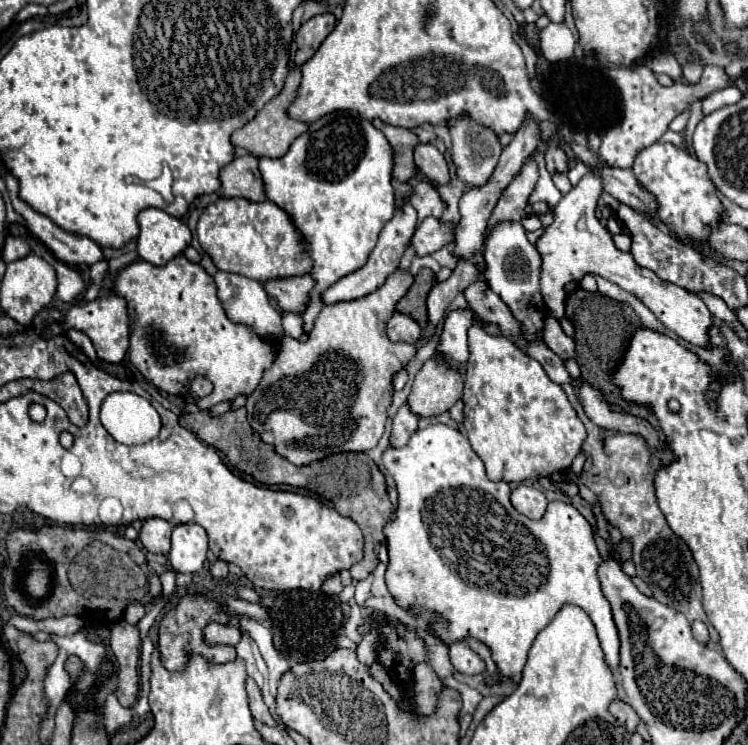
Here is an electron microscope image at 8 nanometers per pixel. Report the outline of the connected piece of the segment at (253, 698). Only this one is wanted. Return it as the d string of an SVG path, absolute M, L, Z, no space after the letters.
M247 679L247 693L249 693L251 715L253 715L257 721L261 721L261 723L265 723L265 725L269 725L269 727L277 727L273 715L271 715L269 709L265 707L265 703L263 703L263 699L261 699L261 691L259 691L259 687L257 687L257 683L255 683L253 679Z

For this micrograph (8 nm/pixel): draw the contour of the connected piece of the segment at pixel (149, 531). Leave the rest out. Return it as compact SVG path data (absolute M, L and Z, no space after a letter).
M147 519L139 531L139 541L149 553L167 555L171 549L171 531L173 525L165 519Z

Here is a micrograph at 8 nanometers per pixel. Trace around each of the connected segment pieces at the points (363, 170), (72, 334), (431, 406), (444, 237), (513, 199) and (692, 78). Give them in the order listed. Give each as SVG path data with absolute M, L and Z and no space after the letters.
M335 111L323 115L309 125L307 133L299 135L291 143L289 151L283 157L259 159L267 199L277 203L291 215L295 227L303 233L303 239L307 241L311 257L315 261L311 275L317 281L317 285L311 293L311 307L307 307L307 333L311 331L313 321L323 307L319 303L321 293L333 283L337 283L343 275L353 273L365 265L369 253L377 243L381 229L385 227L387 221L393 219L395 215L395 189L391 185L393 167L395 167L395 153L391 151L391 143L387 143L387 137L369 119L359 117L359 113L355 111Z
M71 327L71 329L67 329L67 337L69 337L77 347L81 347L83 353L85 353L91 361L97 361L97 355L95 355L95 349L93 349L93 343L91 343L91 339L89 339L83 331Z
M431 357L415 377L407 405L417 417L437 417L455 405L461 391L463 377L439 357Z
M427 217L417 229L411 239L413 249L417 255L431 255L433 251L449 245L453 241L453 223L445 223L435 217Z
M529 157L527 163L523 165L521 173L511 181L511 185L503 191L501 199L497 201L497 205L491 213L491 219L487 221L485 237L489 235L491 227L495 227L495 223L503 223L503 219L511 219L511 221L521 221L523 219L529 195L531 195L535 183L537 183L537 179L539 179L537 163Z
M688 63L683 67L683 76L688 83L697 83L703 72L703 67L696 63Z

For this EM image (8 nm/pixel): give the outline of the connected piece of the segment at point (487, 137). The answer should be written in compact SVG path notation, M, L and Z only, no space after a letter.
M469 117L455 119L449 131L453 137L451 157L457 167L457 177L473 187L483 185L503 151L499 137Z

